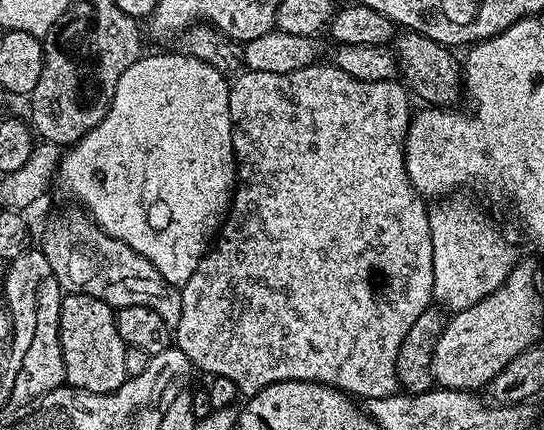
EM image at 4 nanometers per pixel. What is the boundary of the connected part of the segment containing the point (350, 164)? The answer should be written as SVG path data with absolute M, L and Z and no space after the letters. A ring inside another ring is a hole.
M314 63L303 67L301 70L291 71L287 74L271 74L266 71L248 70L242 71L229 87L229 110L231 111L231 127L233 128L233 158L237 160L237 183L233 190L233 203L229 206L229 216L225 224L221 226L219 236L210 245L205 258L195 267L195 275L187 279L185 285L180 286L182 312L179 315L179 323L175 326L175 345L187 355L190 366L194 370L202 369L208 375L216 375L223 379L231 379L235 383L238 394L252 395L258 393L263 387L280 381L317 381L320 385L332 385L343 393L352 395L357 399L383 399L398 392L397 372L395 371L395 359L399 355L399 347L403 339L407 339L407 331L415 324L415 319L423 315L423 311L430 308L433 301L433 252L431 251L431 227L429 226L429 209L420 193L413 189L411 179L407 175L405 166L405 136L409 133L409 99L411 93L400 80L394 79L383 83L363 83L359 79L351 79L336 65L332 63Z

